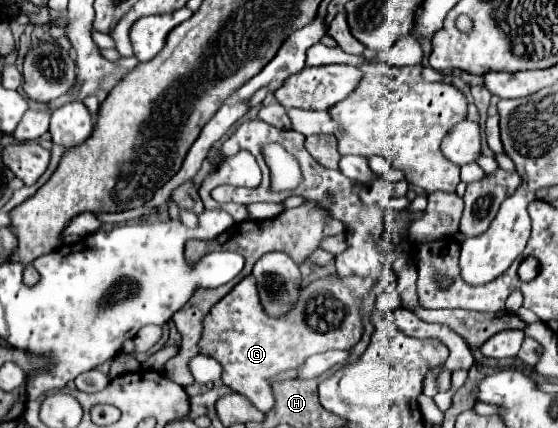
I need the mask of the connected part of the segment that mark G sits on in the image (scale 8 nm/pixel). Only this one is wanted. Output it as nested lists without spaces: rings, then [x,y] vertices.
[[[252,276],[240,280],[206,316],[200,340],[202,354],[224,366],[222,382],[244,394],[260,412],[274,406],[272,378],[280,372],[302,366],[302,362],[326,350],[350,350],[362,336],[362,302],[376,284],[374,276],[328,276],[302,288],[296,308],[284,318],[270,318],[262,312],[256,282]]]

